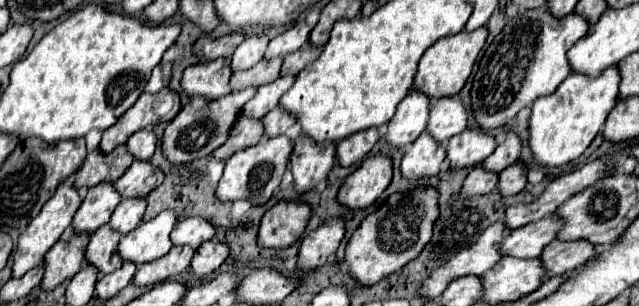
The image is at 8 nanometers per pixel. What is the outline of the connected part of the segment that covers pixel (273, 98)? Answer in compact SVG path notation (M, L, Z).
M277 78L271 84L265 84L257 88L257 94L243 106L243 116L247 118L263 118L269 110L273 110L279 102L279 98L289 90L295 78Z

